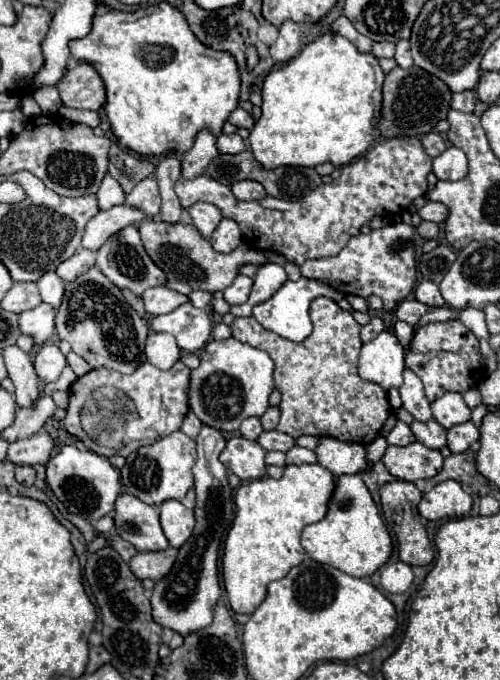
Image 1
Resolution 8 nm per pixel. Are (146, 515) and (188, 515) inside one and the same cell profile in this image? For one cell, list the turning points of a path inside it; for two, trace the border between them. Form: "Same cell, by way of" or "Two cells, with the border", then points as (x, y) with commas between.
Two cells, with the border (158, 508), (160, 524), (162, 530), (164, 531), (164, 534), (166, 535), (166, 538), (168, 539), (168, 542), (170, 543), (170, 547)

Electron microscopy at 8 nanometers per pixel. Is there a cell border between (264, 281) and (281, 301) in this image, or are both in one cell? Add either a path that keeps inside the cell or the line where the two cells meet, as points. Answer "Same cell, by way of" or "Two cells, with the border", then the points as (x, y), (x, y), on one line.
Two cells, with the border (252, 316), (253, 309), (258, 304), (269, 300), (287, 280)

